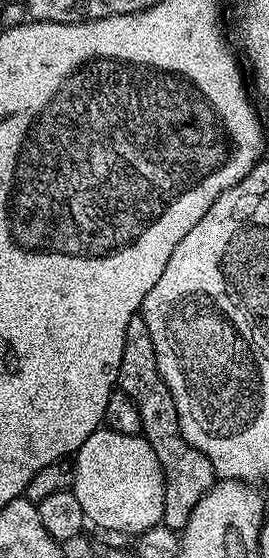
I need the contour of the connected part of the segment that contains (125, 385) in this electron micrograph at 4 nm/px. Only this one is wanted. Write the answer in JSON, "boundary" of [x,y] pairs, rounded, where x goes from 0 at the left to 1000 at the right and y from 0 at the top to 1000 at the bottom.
{"boundary":[[[506,563],[465,584],[465,627],[450,627],[450,663],[442,665],[439,701],[480,706],[494,720],[509,720],[509,735],[524,735],[524,780],[569,803],[610,846],[610,925],[602,944],[673,950],[703,935],[703,921],[717,921],[717,907],[762,892],[762,885],[807,864],[807,855],[777,821],[747,814],[673,778],[673,763],[658,749],[658,720],[643,720],[643,706],[628,692],[613,692],[613,677],[599,677],[599,663],[584,663],[584,627],[569,627],[569,606],[554,600],[554,584],[539,584],[539,570]]]}

